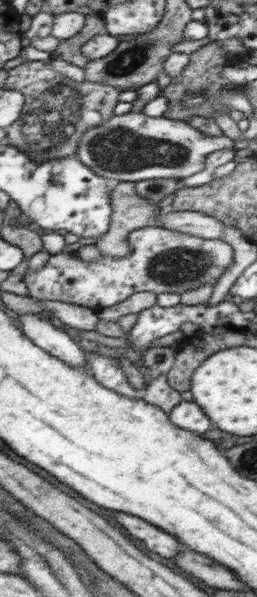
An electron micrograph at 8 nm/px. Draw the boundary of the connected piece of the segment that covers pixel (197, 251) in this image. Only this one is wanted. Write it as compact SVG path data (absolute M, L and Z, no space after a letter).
M148 225L143 228L135 229L134 231L130 232L129 238L127 240L129 241L129 246L131 247L130 253L121 258L102 255L102 258L100 258L100 260L94 261L94 263L87 263L87 261L83 261L81 258L79 258L79 256L71 253L51 255L44 263L44 266L42 266L42 269L38 270L38 272L28 272L27 269L26 273L24 274L26 286L28 286L29 289L29 295L40 300L61 301L99 310L101 308L107 308L116 305L117 303L126 300L127 297L131 296L133 293L138 293L140 291L152 291L157 294L179 293L181 295L184 295L185 291L188 291L190 289L198 288L198 286L202 286L204 284L217 282L222 274L226 272L226 270L232 268L232 264L234 264L235 261L232 246L229 243L226 243L223 239L204 239L203 237L188 235L187 233L180 233L178 231L172 231L171 229L166 229L164 227Z

